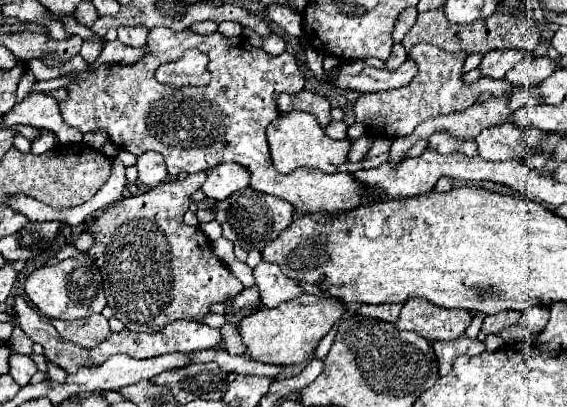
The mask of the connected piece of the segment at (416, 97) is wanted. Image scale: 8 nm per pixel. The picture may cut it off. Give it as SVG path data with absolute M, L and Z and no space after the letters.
M419 43L419 45L415 45L415 49L411 49L409 57L419 67L419 73L415 75L415 79L409 85L405 85L401 89L393 89L393 91L365 93L357 99L355 117L359 123L367 125L369 135L377 135L377 137L387 135L391 139L411 135L413 129L429 117L449 115L449 113L471 107L481 93L487 93L493 97L513 93L513 85L509 85L505 79L497 81L497 79L489 79L489 77L479 77L477 83L465 85L461 81L461 69L463 69L463 61L465 61L463 53L445 53L443 49L439 49L435 45Z

